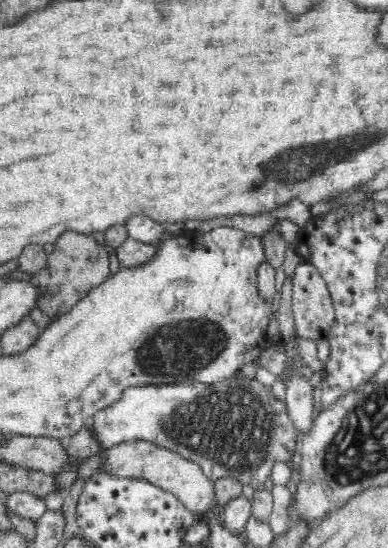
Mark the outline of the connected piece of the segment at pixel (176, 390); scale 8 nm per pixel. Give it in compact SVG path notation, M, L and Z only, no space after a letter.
M237 374L231 379L217 381L216 383L211 384L181 382L175 384L145 385L126 388L117 402L98 410L92 416L88 424L88 430L90 431L91 438L96 440L96 443L101 446L102 449L111 448L128 440L146 440L157 443L159 446L179 452L179 454L183 455L188 460L193 460L198 464L201 464L207 476L214 481L223 476L233 476L234 478L237 478L243 486L250 485L254 491L261 491L264 488L265 482L271 477L275 462L283 462L291 467L294 466L298 434L293 422L288 418L285 403L275 399L275 395L271 393L271 388L265 387L255 378L247 379L246 377L243 377L242 374Z

